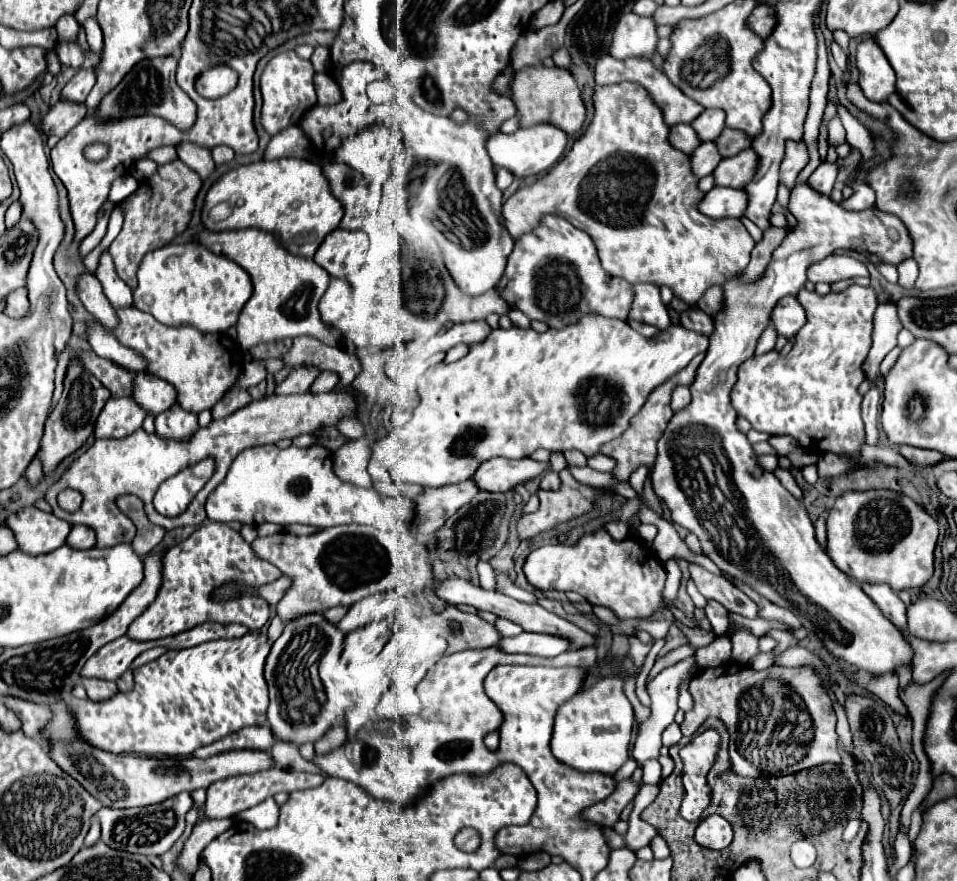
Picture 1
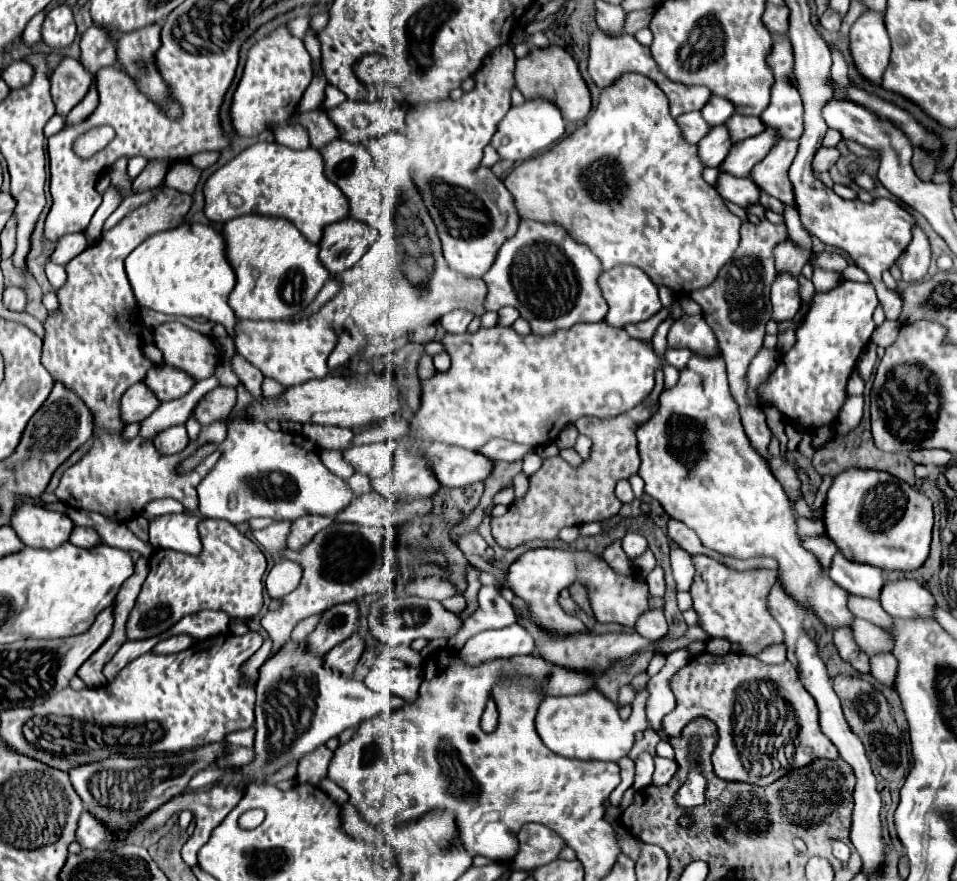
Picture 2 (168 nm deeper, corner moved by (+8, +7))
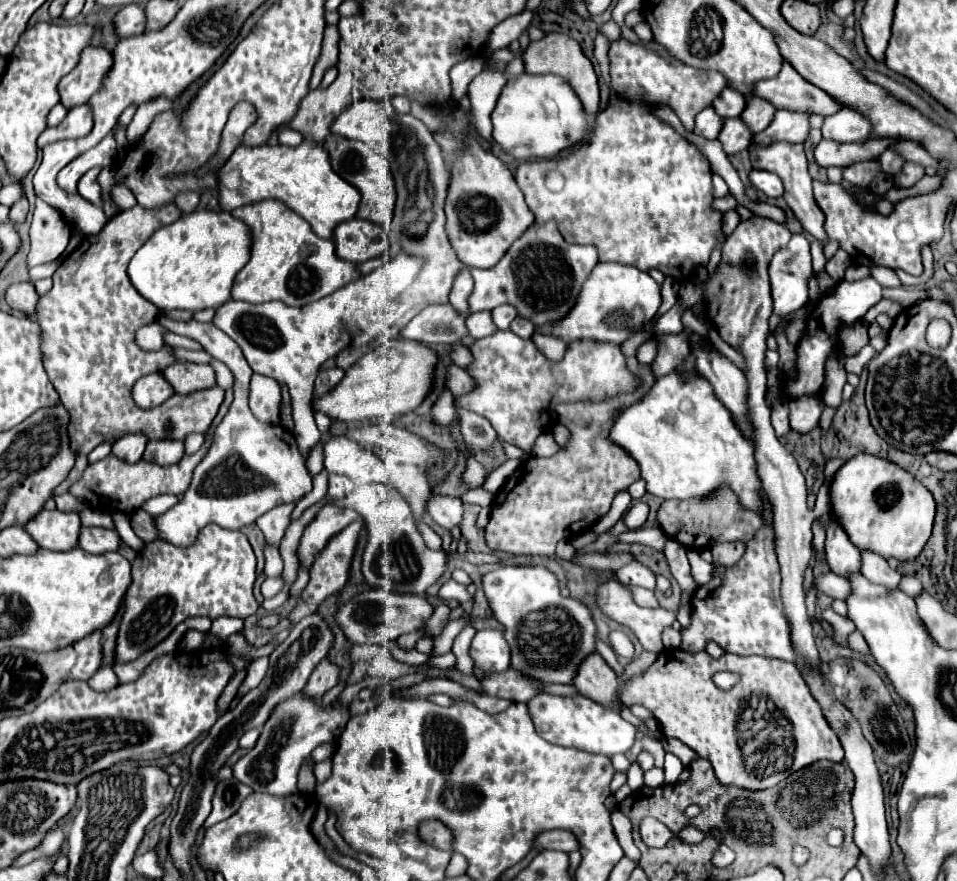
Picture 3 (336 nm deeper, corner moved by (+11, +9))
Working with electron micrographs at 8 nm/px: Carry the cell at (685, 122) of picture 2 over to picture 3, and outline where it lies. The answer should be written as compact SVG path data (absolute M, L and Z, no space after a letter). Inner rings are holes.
M709 106L705 110L701 110L697 116L695 116L695 128L693 132L707 138L707 140L715 140L719 130L721 130L721 118L715 114L715 110Z

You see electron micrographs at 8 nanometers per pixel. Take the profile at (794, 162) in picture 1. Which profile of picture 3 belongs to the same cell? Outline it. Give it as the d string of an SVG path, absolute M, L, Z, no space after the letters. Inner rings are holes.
M775 142L767 148L753 148L751 150L751 164L755 170L767 170L767 172L773 172L781 178L783 182L783 198L787 202L787 206L791 208L791 212L797 216L797 220L803 224L803 228L813 234L815 238L827 242L825 238L825 230L823 230L823 212L819 210L819 206L815 204L813 200L813 192L811 192L811 174L807 170L807 158L805 158L805 152L803 152L803 144L792 144L789 142Z

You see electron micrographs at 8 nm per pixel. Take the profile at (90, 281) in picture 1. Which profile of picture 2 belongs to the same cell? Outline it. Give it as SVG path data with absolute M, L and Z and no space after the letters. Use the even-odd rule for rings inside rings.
M48 262L44 270L46 270L46 278L48 278L48 282L50 282L54 288L60 288L60 286L66 282L66 272L64 272L64 266L54 264L54 262Z

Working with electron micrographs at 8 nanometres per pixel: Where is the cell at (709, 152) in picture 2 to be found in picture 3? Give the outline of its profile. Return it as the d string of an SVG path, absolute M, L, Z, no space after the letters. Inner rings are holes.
M729 118L723 120L723 128L717 140L721 142L725 154L737 154L749 146L751 136L751 130L741 122L741 118Z

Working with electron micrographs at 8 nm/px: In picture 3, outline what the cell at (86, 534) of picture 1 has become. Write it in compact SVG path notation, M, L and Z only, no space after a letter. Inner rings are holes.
M81 528L79 534L79 542L77 546L83 548L89 554L103 554L103 552L111 552L117 550L119 546L119 534L111 532L111 530L101 530L101 528Z

